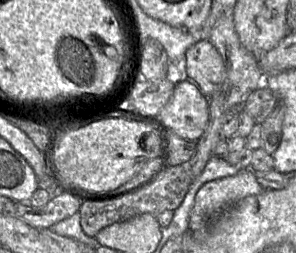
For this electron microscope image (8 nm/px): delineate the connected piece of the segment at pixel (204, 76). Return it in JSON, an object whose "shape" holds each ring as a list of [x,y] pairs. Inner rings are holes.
{"shape":[[[208,39],[200,40],[188,48],[184,58],[188,79],[194,82],[208,98],[223,89],[226,66]]]}

